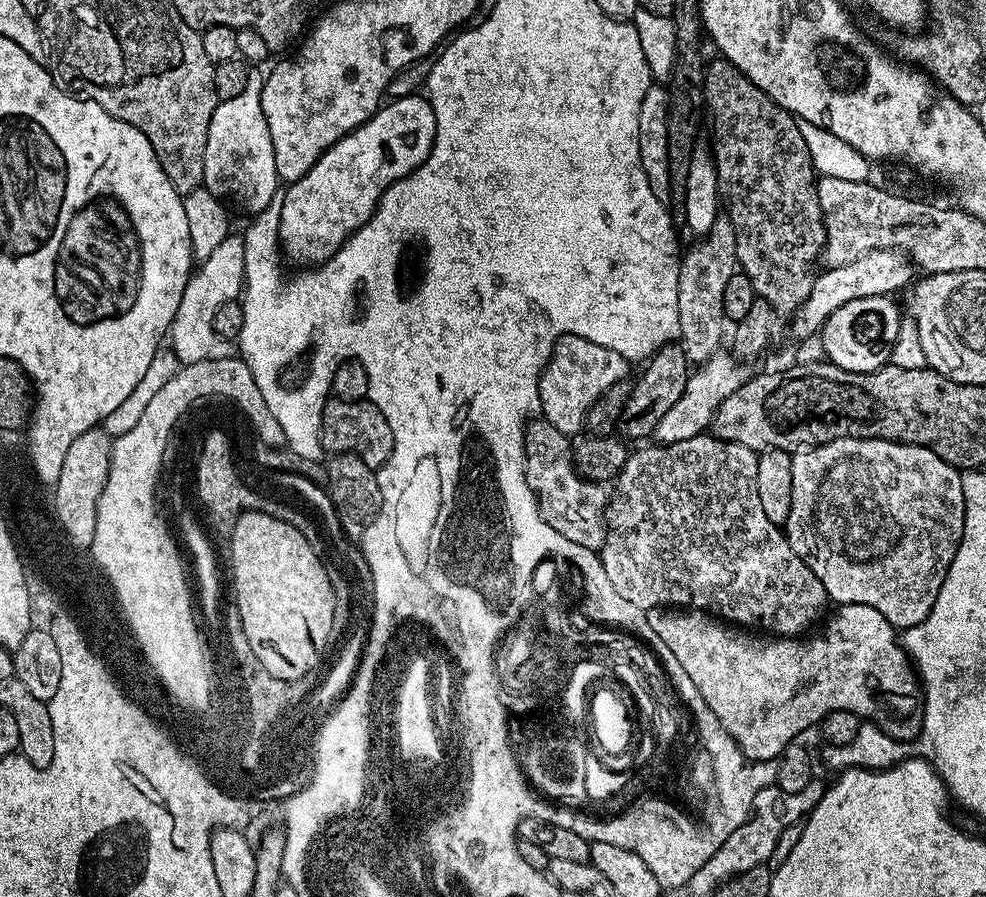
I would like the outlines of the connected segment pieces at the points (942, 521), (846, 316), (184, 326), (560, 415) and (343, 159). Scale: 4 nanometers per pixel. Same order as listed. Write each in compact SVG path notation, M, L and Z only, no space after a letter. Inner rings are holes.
M849 436L797 451L792 458L792 469L794 486L790 498L790 514L782 528L794 554L798 554L802 562L812 567L814 574L828 591L829 601L837 605L874 606L874 610L878 610L878 614L882 614L882 618L886 618L897 630L913 628L915 624L922 622L926 614L930 614L934 598L938 598L938 590L942 590L942 582L950 570L950 562L954 562L954 554L964 533L964 477L961 469L938 458L935 447L923 448L917 444L900 444L896 440L859 440Z
M892 296L854 298L854 302L846 302L846 306L838 306L838 310L830 314L818 333L818 340L824 343L832 368L870 373L880 371L891 361L892 347L902 323L900 308L894 301Z
M229 234L188 277L178 314L170 329L170 347L176 351L181 365L206 362L233 355L233 341L223 340L214 330L214 314L218 306L237 299L244 287L244 242L239 235Z
M560 336L556 345L552 347L544 372L540 375L540 412L543 419L548 420L550 426L554 426L554 430L558 430L563 436L575 437L575 432L579 433L583 429L590 406L594 406L594 402L598 402L598 398L606 394L610 386L614 386L614 382L625 379L629 375L628 368L630 361L622 358L618 350L598 346L598 342L590 342L581 336Z
M423 95L398 96L377 108L367 122L334 142L302 178L283 189L280 200L283 255L300 264L296 266L319 266L329 260L371 219L385 190L422 166L435 141L434 110Z

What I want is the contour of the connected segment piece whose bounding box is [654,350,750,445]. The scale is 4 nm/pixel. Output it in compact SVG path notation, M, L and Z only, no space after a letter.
M721 350L711 356L704 365L697 367L689 375L686 390L682 390L682 398L678 398L678 402L674 402L670 410L666 410L662 422L658 422L654 433L655 443L662 445L686 442L686 438L701 435L711 425L718 406L722 406L722 402L726 402L726 398L730 398L730 394L734 394L734 390L742 387L748 379L749 369L744 369L739 363L743 364L735 355Z

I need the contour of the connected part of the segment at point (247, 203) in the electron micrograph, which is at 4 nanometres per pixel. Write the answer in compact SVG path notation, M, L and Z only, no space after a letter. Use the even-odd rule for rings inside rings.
M258 66L249 67L242 93L217 103L214 115L210 118L203 159L203 187L220 199L232 200L252 216L276 199L280 190L274 146L261 102L267 73L261 70Z

